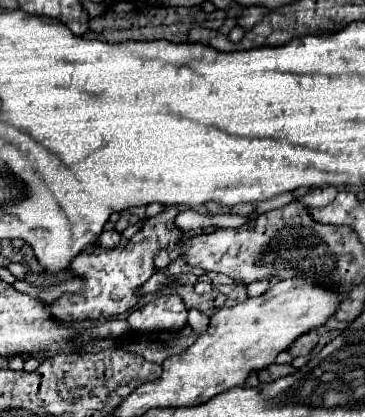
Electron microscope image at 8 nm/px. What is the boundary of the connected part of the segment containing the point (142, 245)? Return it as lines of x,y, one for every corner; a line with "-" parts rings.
171,207
147,219
141,231
135,233
127,245
119,245
113,249
93,245
81,251
81,255
73,259
71,271
85,279
85,289
81,293
67,293
59,297
51,305
53,317
61,321
99,321
99,319
117,317
129,311
131,307
135,307
139,301
139,297
135,295
135,289
141,287
155,273
155,265
153,265
155,253
159,249
173,247
181,239
181,231
173,225
177,213
179,211

